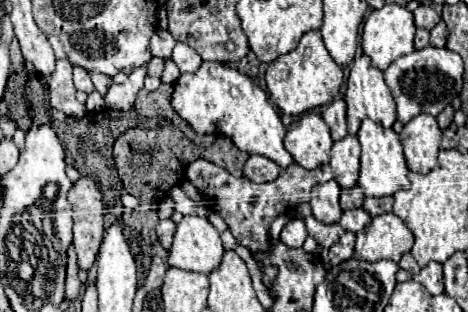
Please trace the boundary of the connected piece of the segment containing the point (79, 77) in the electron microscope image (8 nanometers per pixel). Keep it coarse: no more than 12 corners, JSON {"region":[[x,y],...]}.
{"region":[[74,68],[74,86],[86,94],[94,92],[90,74]]}

